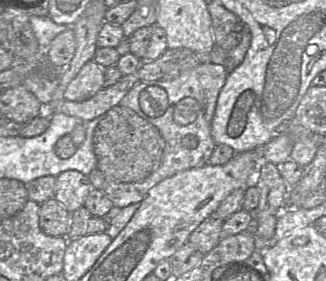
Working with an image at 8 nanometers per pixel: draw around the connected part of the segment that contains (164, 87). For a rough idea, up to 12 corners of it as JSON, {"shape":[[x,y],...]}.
{"shape":[[205,62],[138,82],[119,106],[165,141],[161,163],[133,183],[88,175],[115,207],[163,179],[208,164],[211,123],[228,74]]}

